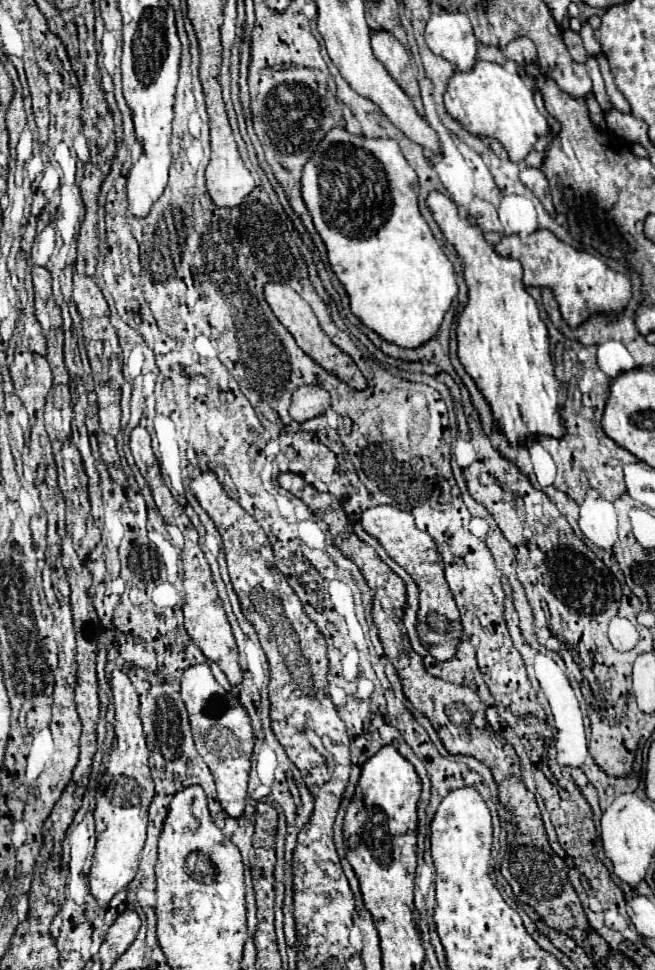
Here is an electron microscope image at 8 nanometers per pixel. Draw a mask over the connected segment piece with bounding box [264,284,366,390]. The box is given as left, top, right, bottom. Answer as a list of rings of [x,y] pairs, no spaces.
[[[266,284],[264,286],[264,296],[266,296],[266,302],[272,308],[274,316],[294,336],[296,344],[304,350],[304,354],[308,354],[314,362],[318,362],[326,372],[330,372],[336,378],[340,378],[342,382],[346,382],[350,388],[354,388],[354,390],[364,390],[366,388],[366,378],[362,376],[362,372],[358,370],[354,360],[330,342],[330,338],[318,326],[318,320],[316,320],[312,308],[290,286],[286,286],[286,284]]]

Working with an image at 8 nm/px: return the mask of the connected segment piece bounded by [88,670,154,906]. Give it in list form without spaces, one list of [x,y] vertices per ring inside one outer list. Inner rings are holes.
[[[120,670],[112,672],[112,694],[114,694],[114,732],[116,742],[110,750],[110,760],[106,774],[102,778],[102,790],[96,796],[94,820],[96,820],[96,852],[88,874],[90,892],[100,906],[106,906],[112,896],[124,890],[138,872],[138,856],[146,842],[146,822],[148,806],[154,798],[154,782],[148,768],[148,748],[142,732],[142,722],[138,718],[138,694]]]

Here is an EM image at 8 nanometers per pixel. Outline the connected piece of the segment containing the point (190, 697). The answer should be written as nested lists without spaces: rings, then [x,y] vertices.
[[[208,664],[188,666],[182,674],[180,686],[182,686],[180,694],[190,716],[196,750],[202,756],[202,760],[208,764],[216,780],[218,800],[222,808],[228,812],[228,816],[238,818],[244,812],[244,804],[246,804],[246,782],[248,782],[250,756],[254,746],[250,718],[246,710],[240,706],[240,702],[214,680]]]

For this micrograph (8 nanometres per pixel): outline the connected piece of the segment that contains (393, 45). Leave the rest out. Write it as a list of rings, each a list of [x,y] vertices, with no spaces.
[[[384,30],[372,34],[372,50],[374,50],[374,56],[386,66],[388,74],[398,82],[398,86],[402,86],[402,90],[406,90],[406,94],[412,98],[418,114],[422,114],[422,118],[424,118],[420,86],[418,86],[416,74],[410,66],[408,50],[390,32],[384,32]]]

